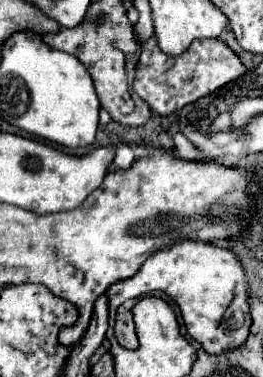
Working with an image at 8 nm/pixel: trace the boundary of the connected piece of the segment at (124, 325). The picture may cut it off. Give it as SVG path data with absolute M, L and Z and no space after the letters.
M129 299L127 303L123 303L117 311L117 319L115 319L115 337L121 343L121 347L125 349L137 349L139 341L135 335L135 327L133 327L133 303L137 303L137 299Z

